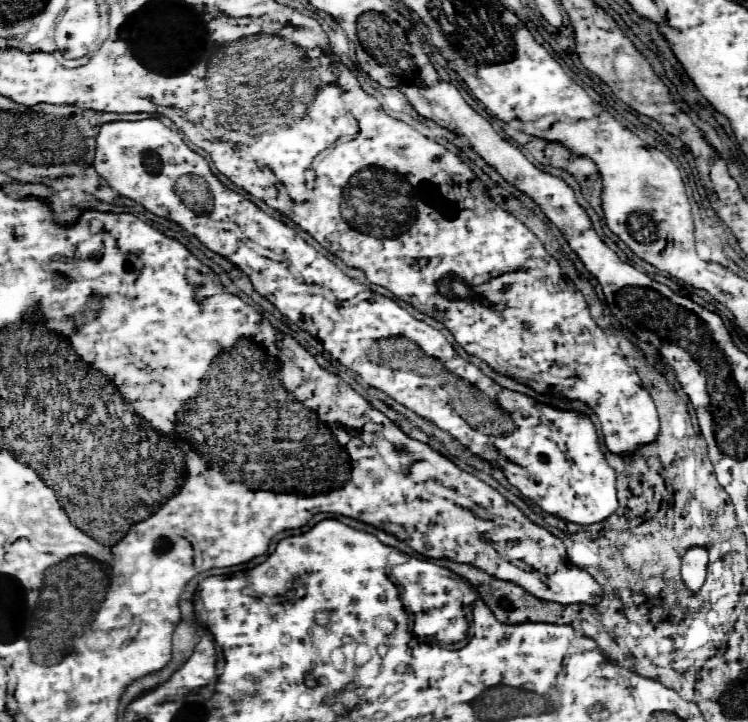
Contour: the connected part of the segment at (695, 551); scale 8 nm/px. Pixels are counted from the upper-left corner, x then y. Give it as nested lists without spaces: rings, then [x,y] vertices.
[[[693,547],[683,555],[681,577],[689,591],[699,591],[705,583],[707,573],[707,551],[701,547]]]

